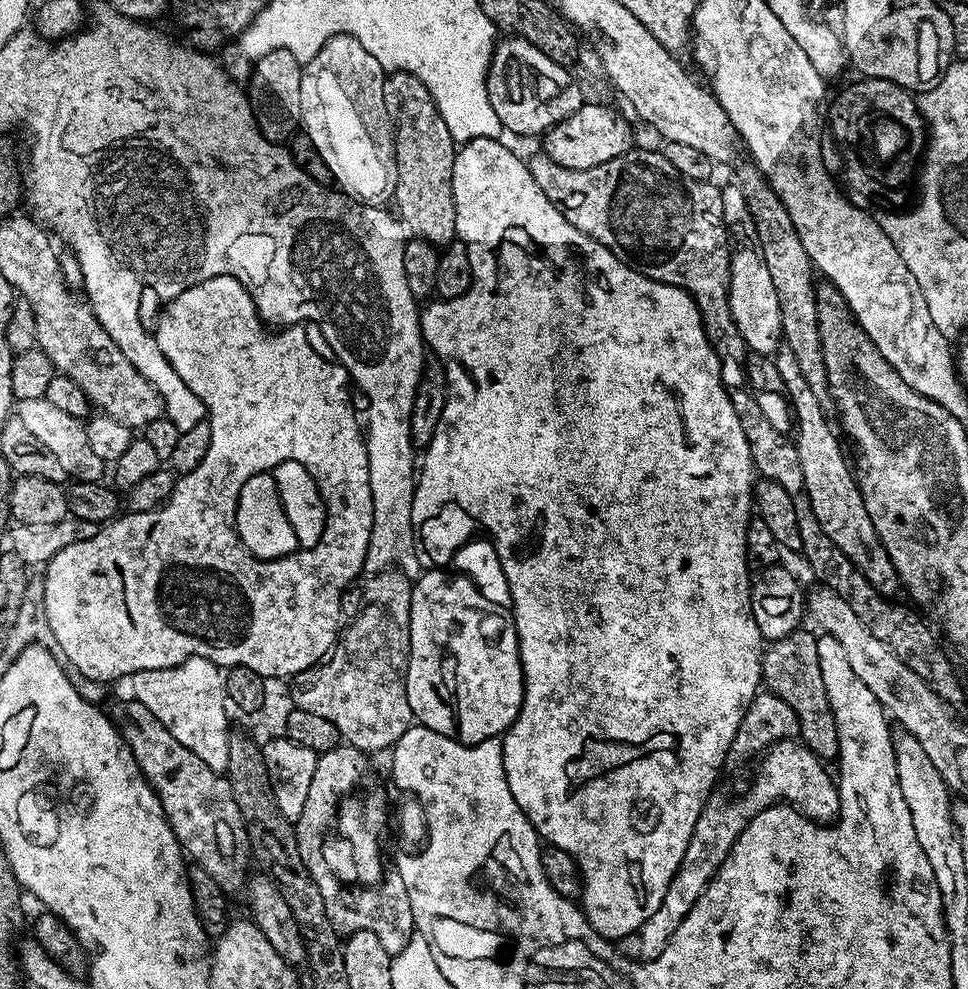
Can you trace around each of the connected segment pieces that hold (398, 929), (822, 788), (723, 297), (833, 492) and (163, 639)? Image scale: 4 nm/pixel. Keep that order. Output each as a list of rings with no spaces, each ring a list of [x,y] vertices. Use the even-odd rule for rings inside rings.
[[[343,742],[334,750],[319,753],[314,778],[310,778],[310,790],[306,794],[306,806],[302,806],[302,814],[294,821],[294,827],[298,854],[302,854],[302,862],[306,862],[306,870],[310,870],[310,878],[314,878],[314,886],[318,886],[322,893],[322,902],[326,902],[326,914],[334,930],[344,938],[354,932],[370,930],[370,934],[378,934],[378,942],[382,942],[388,952],[395,954],[410,942],[416,926],[410,910],[410,894],[406,894],[406,882],[402,882],[399,872],[389,871],[390,874],[388,872],[375,886],[360,886],[364,888],[355,892],[340,885],[339,878],[328,869],[328,860],[324,857],[324,831],[331,820],[333,823],[337,819],[342,801],[351,793],[348,791],[363,778],[368,760],[365,753]]]
[[[783,740],[773,744],[763,756],[759,757],[759,764],[760,769],[757,770],[756,777],[752,780],[752,785],[741,796],[736,796],[733,800],[727,800],[726,797],[719,796],[719,794],[709,796],[708,803],[704,805],[702,814],[694,826],[694,834],[690,834],[690,842],[686,846],[686,854],[682,854],[682,862],[678,866],[670,886],[666,886],[666,898],[662,898],[662,906],[658,906],[658,910],[654,910],[654,914],[650,914],[650,918],[646,918],[646,922],[642,922],[639,930],[643,943],[641,961],[658,958],[658,954],[662,954],[662,950],[666,950],[670,938],[674,938],[674,930],[678,930],[678,926],[682,926],[686,914],[690,914],[690,910],[694,910],[698,898],[704,893],[706,886],[711,882],[716,871],[720,869],[724,859],[730,854],[738,834],[742,834],[742,830],[748,825],[748,821],[754,819],[759,812],[766,810],[771,804],[783,802],[792,805],[793,808],[797,808],[807,820],[814,820],[817,824],[828,826],[839,817],[840,790],[837,781],[834,779],[833,773],[831,776],[824,769],[827,768],[825,761],[807,748],[803,742]]]
[[[639,146],[629,148],[627,152],[622,153],[618,158],[610,158],[610,162],[602,162],[598,166],[587,168],[586,170],[570,170],[566,166],[558,166],[558,162],[554,162],[554,158],[543,154],[527,157],[526,163],[530,174],[534,178],[534,182],[538,182],[538,190],[542,190],[542,194],[546,194],[546,198],[550,198],[550,202],[554,202],[554,206],[564,215],[566,222],[570,222],[570,226],[582,230],[582,234],[586,234],[590,238],[594,238],[594,242],[606,246],[606,250],[610,250],[622,263],[635,268],[637,272],[641,272],[646,278],[669,284],[675,288],[681,288],[684,292],[690,293],[700,311],[706,338],[710,342],[714,354],[720,360],[720,377],[725,388],[735,390],[735,388],[741,387],[743,389],[746,384],[744,379],[744,362],[749,355],[749,350],[748,343],[744,341],[738,326],[734,322],[734,314],[730,314],[730,262],[732,261],[733,249],[731,247],[728,248],[730,237],[728,235],[728,227],[724,225],[721,189],[719,187],[715,188],[715,183],[706,180],[691,180],[682,174],[678,174],[678,170],[674,170],[674,166],[668,164],[668,159],[664,157],[663,151],[656,150],[656,152],[651,152],[650,149],[639,148]]]
[[[781,346],[777,348],[774,359],[778,366],[778,374],[782,374],[784,392],[786,397],[788,396],[789,402],[792,403],[793,414],[796,415],[794,443],[798,450],[798,462],[802,462],[804,489],[808,495],[810,506],[814,510],[814,518],[818,518],[818,526],[824,531],[826,538],[830,538],[830,542],[834,542],[834,546],[838,546],[838,550],[842,550],[842,554],[846,554],[846,558],[854,565],[857,572],[864,577],[865,585],[871,588],[873,593],[885,598],[895,597],[895,592],[901,591],[902,588],[900,575],[896,573],[896,567],[886,550],[886,546],[882,546],[882,542],[874,530],[874,522],[870,522],[870,514],[866,514],[866,506],[860,493],[857,477],[854,472],[852,476],[851,470],[848,469],[848,460],[844,457],[843,446],[840,445],[841,437],[838,435],[834,424],[834,429],[832,429],[832,424],[828,421],[827,414],[824,413],[825,405],[816,397],[814,390],[810,390],[810,382],[806,382],[802,369],[798,366],[798,358],[794,358],[794,354],[788,347]]]
[[[215,276],[210,278],[206,282],[201,284],[195,284],[190,286],[190,290],[182,290],[182,294],[178,294],[178,298],[167,301],[159,309],[158,315],[154,320],[154,335],[158,342],[158,350],[162,350],[162,354],[166,354],[166,362],[170,362],[170,366],[174,366],[174,370],[178,372],[178,378],[182,378],[182,382],[186,382],[186,386],[190,386],[190,390],[194,394],[198,394],[198,398],[202,398],[204,403],[204,411],[210,417],[210,423],[212,425],[212,437],[210,438],[210,450],[206,450],[206,458],[202,458],[202,466],[198,466],[198,470],[190,470],[183,473],[176,481],[176,488],[170,494],[170,498],[161,507],[150,510],[149,512],[133,512],[129,511],[128,516],[125,514],[117,515],[116,519],[103,525],[99,530],[93,531],[86,539],[74,542],[70,546],[66,546],[62,550],[58,550],[58,554],[54,554],[54,558],[43,569],[42,575],[44,577],[44,585],[46,586],[46,594],[44,595],[44,605],[46,606],[46,618],[50,618],[50,630],[54,630],[54,638],[56,639],[56,648],[59,651],[64,651],[63,659],[73,664],[82,675],[85,676],[85,681],[99,680],[103,682],[113,682],[112,680],[120,680],[123,678],[131,678],[136,672],[142,670],[162,670],[163,668],[169,668],[175,664],[180,664],[184,660],[188,660],[191,656],[201,656],[206,658],[210,662],[214,662],[221,669],[227,670],[232,667],[249,667],[251,670],[260,676],[265,678],[271,678],[271,676],[285,676],[285,678],[291,678],[297,676],[299,672],[304,672],[308,668],[315,668],[331,653],[337,639],[338,633],[342,628],[342,620],[340,624],[340,599],[344,596],[344,591],[352,584],[352,579],[356,575],[365,571],[366,550],[370,546],[370,534],[372,533],[372,523],[374,522],[374,502],[372,501],[372,495],[370,494],[370,466],[368,465],[368,446],[366,443],[365,433],[362,431],[362,420],[356,417],[356,408],[352,405],[352,392],[350,387],[350,377],[348,371],[343,368],[340,363],[335,359],[323,356],[322,353],[316,352],[314,345],[308,341],[308,336],[304,333],[305,329],[300,326],[284,326],[279,330],[269,330],[266,327],[265,321],[260,318],[260,311],[254,306],[254,302],[250,298],[250,294],[242,286],[242,282],[238,282],[232,276]],[[287,460],[293,460],[294,462],[301,463],[302,466],[310,472],[314,478],[314,482],[317,483],[317,488],[320,491],[321,498],[324,499],[324,506],[327,512],[325,518],[325,529],[322,530],[321,540],[313,548],[306,548],[303,550],[297,550],[290,553],[288,556],[278,557],[274,560],[261,560],[260,558],[252,555],[249,552],[247,546],[240,540],[240,536],[236,531],[236,507],[239,502],[239,494],[243,488],[243,484],[248,479],[260,472],[271,473],[272,469],[278,466],[279,463],[286,462]]]

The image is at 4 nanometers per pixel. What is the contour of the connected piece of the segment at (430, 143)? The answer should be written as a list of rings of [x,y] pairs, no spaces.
[[[394,72],[383,81],[382,99],[392,117],[392,137],[396,147],[398,186],[395,211],[405,229],[417,240],[447,246],[457,239],[456,199],[452,189],[454,158],[458,145],[452,139],[438,106],[426,86],[413,72]]]

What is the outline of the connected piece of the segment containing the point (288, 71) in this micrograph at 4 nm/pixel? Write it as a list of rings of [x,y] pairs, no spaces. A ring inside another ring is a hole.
[[[285,48],[266,54],[254,65],[246,81],[246,95],[252,103],[252,111],[256,113],[256,125],[260,127],[261,134],[273,142],[287,141],[301,123],[302,65]]]

